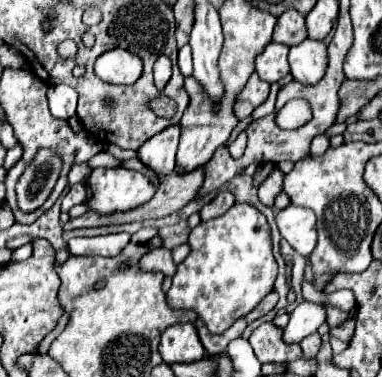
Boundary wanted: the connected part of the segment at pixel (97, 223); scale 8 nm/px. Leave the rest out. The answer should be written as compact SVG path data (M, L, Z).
M197 169L197 171L191 171L189 175L157 175L159 179L159 187L150 201L143 203L141 207L137 209L131 209L131 211L123 211L123 213L109 213L109 215L101 215L101 213L95 213L95 211L87 211L85 215L77 217L77 219L69 219L65 225L63 225L63 231L71 231L71 229L77 229L77 227L101 227L101 225L115 225L115 223L133 223L133 221L145 221L147 219L158 219L167 217L175 211L179 211L181 207L185 207L189 201L193 201L203 185L203 179L205 179L205 169Z

